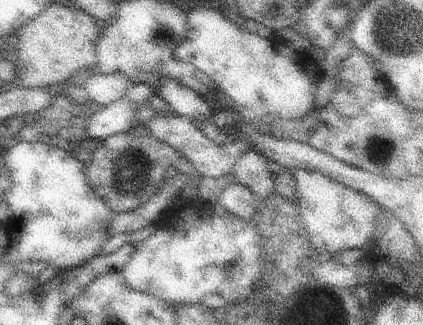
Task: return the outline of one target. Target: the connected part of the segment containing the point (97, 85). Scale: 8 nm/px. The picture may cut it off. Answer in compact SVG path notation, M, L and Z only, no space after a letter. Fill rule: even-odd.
M116 73L114 75L94 75L84 85L86 95L92 99L92 103L98 103L102 107L108 107L110 103L126 95L128 87L132 87L132 83L124 75L116 75Z

